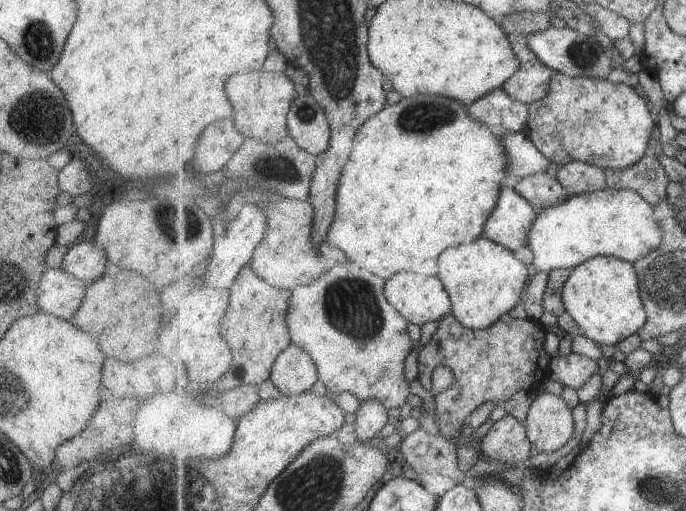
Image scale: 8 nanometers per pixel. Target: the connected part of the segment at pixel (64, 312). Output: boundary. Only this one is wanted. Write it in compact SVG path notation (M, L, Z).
M47 268L37 287L36 303L44 313L72 321L87 284L62 268Z

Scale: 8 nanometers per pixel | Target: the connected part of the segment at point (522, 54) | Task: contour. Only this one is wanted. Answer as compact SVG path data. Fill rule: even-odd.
M527 39L517 40L512 45L521 60L521 66L504 84L507 94L515 100L529 104L545 98L557 72L534 53Z

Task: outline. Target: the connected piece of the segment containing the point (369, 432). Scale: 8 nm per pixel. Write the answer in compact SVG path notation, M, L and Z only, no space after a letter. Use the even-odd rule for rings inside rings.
M377 399L362 403L356 414L356 431L359 441L367 442L389 422L389 414L381 401Z

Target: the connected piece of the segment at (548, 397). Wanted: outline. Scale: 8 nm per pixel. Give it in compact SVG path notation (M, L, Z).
M552 393L537 396L525 423L529 440L540 452L563 448L575 434L573 410L562 397Z

